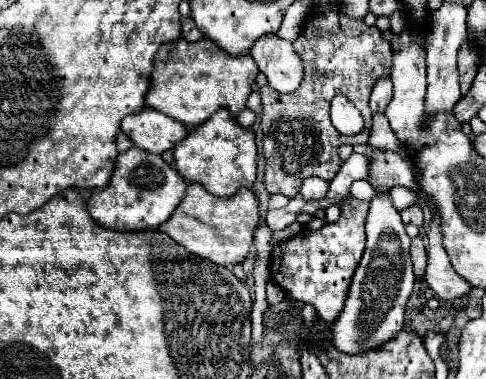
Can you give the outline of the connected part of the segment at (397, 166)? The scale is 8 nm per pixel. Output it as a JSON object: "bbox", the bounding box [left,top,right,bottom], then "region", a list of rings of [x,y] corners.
{"bbox":[355,145,417,192],"region":[[[357,145],[355,151],[375,157],[375,173],[371,173],[371,185],[377,187],[379,191],[389,191],[391,187],[404,186],[417,192],[415,184],[417,179],[411,159],[403,159],[401,155],[391,151],[373,151],[363,145]]]}

